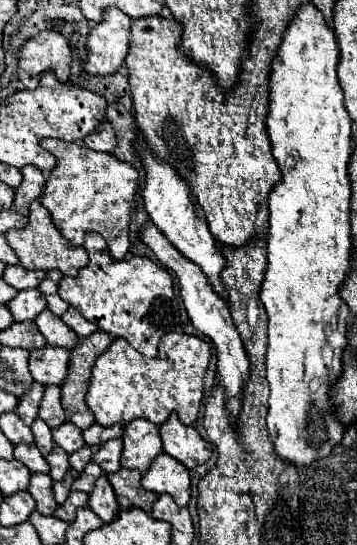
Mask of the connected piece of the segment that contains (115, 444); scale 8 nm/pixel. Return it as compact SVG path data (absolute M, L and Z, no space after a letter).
M112 438L100 446L100 450L92 456L92 460L104 468L104 472L112 474L120 470L120 456L122 456L122 438Z

